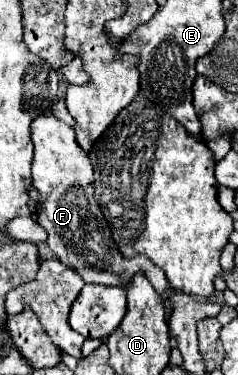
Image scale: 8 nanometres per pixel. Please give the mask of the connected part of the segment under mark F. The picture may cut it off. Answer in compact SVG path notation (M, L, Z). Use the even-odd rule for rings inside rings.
M41 113L41 117L33 119L31 141L35 145L35 159L31 167L33 187L39 191L37 223L47 231L47 245L55 257L75 269L85 283L123 285L137 271L143 271L157 293L169 297L171 289L165 273L161 273L159 267L155 267L147 257L139 255L123 259L117 251L101 207L93 195L93 165L85 151L81 151L75 143L75 131L67 123L59 121L53 113Z

